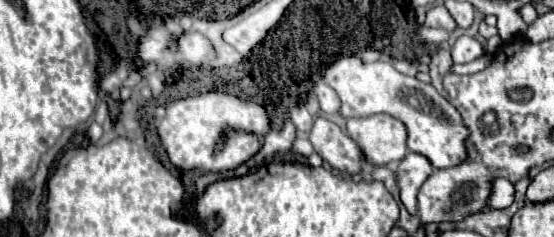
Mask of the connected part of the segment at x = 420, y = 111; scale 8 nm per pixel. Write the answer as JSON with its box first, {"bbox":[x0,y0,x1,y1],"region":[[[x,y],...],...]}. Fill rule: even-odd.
{"bbox":[322,54,468,168],"region":[[[358,54],[340,56],[322,72],[324,82],[334,88],[340,96],[340,114],[344,118],[362,118],[372,112],[386,112],[402,120],[408,128],[408,148],[426,156],[432,166],[448,168],[466,158],[462,140],[468,136],[468,130],[462,124],[458,110],[444,100],[432,84],[424,84],[418,78],[400,74],[394,66],[386,62],[362,62]],[[444,114],[446,118],[442,118]]]}

